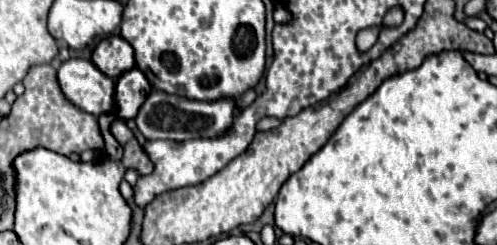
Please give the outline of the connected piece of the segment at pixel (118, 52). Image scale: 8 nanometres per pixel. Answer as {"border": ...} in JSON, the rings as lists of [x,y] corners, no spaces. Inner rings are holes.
{"border":[[[109,35],[97,43],[97,47],[91,53],[91,61],[107,77],[117,79],[125,71],[133,69],[133,65],[135,65],[133,47],[119,35]]]}

